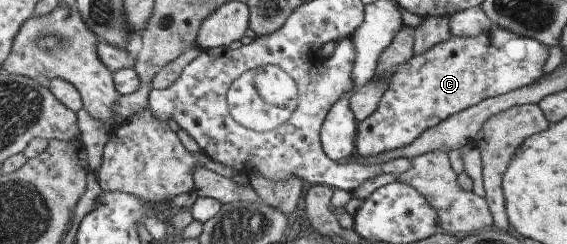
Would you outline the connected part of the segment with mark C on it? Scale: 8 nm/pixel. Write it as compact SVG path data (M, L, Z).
M496 24L489 25L489 29L473 37L449 35L445 41L431 46L423 53L412 54L403 62L393 72L374 112L355 126L354 153L363 157L377 157L377 154L409 145L423 130L437 125L442 119L452 117L485 98L495 97L537 81L543 74L543 66L549 55L548 47Z

